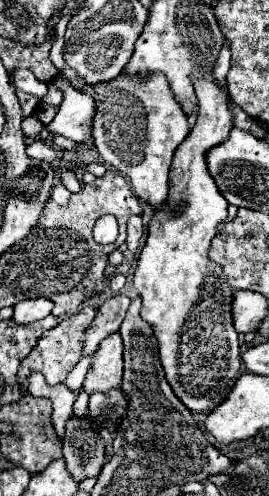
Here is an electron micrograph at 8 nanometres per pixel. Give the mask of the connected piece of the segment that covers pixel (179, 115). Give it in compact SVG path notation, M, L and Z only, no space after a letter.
M121 72L109 82L89 86L95 100L93 138L103 162L131 180L135 196L157 208L165 206L169 192L169 170L177 146L189 134L187 114L175 100L165 74L149 72L143 82L137 82L127 72Z

